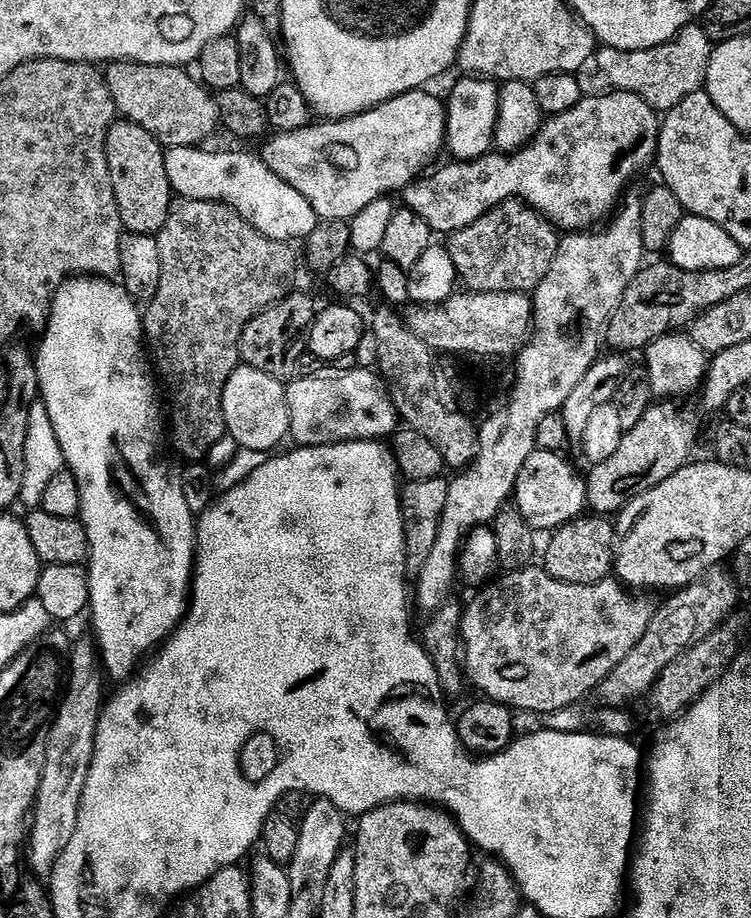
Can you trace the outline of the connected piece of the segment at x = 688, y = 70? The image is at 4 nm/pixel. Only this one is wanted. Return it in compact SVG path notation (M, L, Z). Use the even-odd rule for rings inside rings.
M699 23L687 24L673 40L650 50L618 50L617 48L597 47L596 53L586 58L586 63L574 74L582 94L599 96L605 92L629 92L642 102L646 102L657 114L668 112L682 98L701 91L708 78L708 63L712 57L713 41Z

